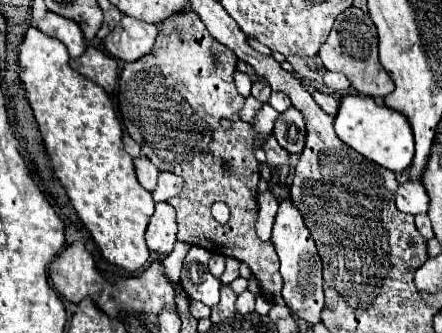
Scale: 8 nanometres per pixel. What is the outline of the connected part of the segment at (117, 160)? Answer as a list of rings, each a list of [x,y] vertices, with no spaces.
[[[35,23],[21,43],[19,69],[55,175],[65,187],[79,219],[109,263],[137,271],[151,255],[145,245],[145,227],[155,201],[137,181],[133,157],[123,149],[123,127],[113,101],[103,87],[73,71],[67,47],[39,31]]]

